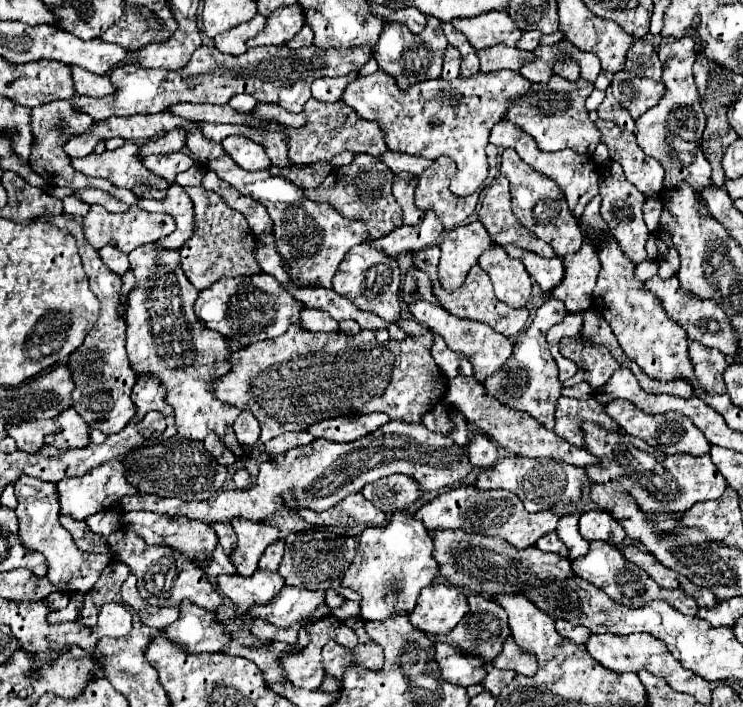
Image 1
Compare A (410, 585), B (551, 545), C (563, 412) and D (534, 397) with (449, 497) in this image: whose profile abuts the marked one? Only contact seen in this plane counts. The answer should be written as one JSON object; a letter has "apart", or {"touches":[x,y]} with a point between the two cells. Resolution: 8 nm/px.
{"A":{"touches":[422,523]},"B":{"touches":[543,535]},"C":"apart","D":"apart"}

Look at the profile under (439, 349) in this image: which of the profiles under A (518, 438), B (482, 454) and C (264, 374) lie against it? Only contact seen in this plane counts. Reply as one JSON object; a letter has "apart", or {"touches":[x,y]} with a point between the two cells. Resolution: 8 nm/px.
{"A":{"touches":[459,375]},"B":"apart","C":{"touches":[434,359]}}

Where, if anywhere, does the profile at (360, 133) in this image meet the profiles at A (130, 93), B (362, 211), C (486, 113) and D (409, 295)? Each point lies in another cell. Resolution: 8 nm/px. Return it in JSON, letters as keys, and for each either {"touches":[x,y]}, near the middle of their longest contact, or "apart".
{"A":{"touches":[306,102]},"B":{"touches":[367,153]},"C":{"touches":[368,120]},"D":"apart"}

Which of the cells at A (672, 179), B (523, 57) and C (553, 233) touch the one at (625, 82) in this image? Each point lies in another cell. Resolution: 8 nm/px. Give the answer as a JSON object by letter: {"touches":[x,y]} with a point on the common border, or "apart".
{"A":{"touches":[656,102]},"B":"apart","C":"apart"}

